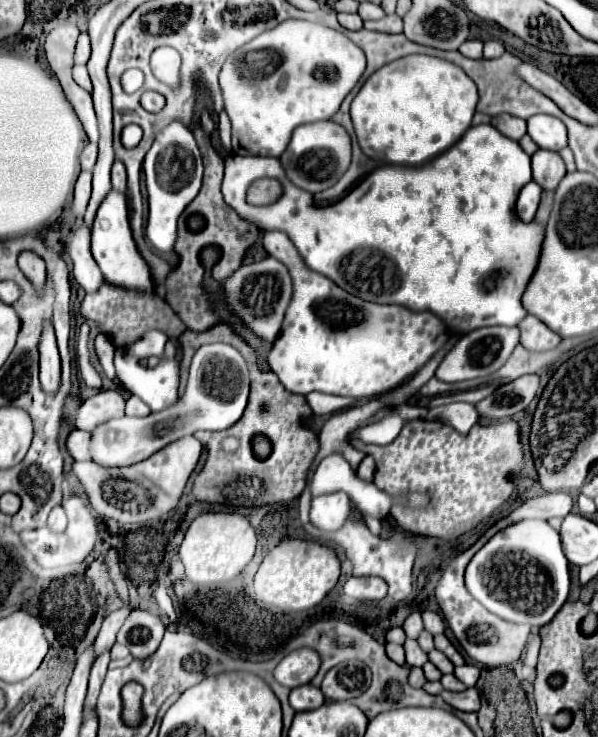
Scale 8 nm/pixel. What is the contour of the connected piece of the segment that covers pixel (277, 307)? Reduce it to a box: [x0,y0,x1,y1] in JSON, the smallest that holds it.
[224,257,292,343]

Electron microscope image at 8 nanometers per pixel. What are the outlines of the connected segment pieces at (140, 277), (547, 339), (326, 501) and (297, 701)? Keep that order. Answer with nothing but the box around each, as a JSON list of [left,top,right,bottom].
[[92,191,154,289],[520,315,560,351],[310,493,350,531],[290,683,324,711]]

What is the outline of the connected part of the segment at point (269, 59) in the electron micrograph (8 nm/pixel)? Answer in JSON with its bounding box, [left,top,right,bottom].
[220,19,366,157]

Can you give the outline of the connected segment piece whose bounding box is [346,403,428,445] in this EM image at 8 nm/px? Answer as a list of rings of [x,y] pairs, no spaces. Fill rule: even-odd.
[[[408,403],[396,405],[382,421],[356,429],[354,433],[350,433],[350,437],[346,437],[346,441],[350,443],[352,439],[360,439],[370,444],[390,444],[392,439],[398,437],[400,429],[406,421],[424,419],[426,413],[428,413],[428,409],[424,409],[424,407],[416,407],[416,405],[408,405]]]

